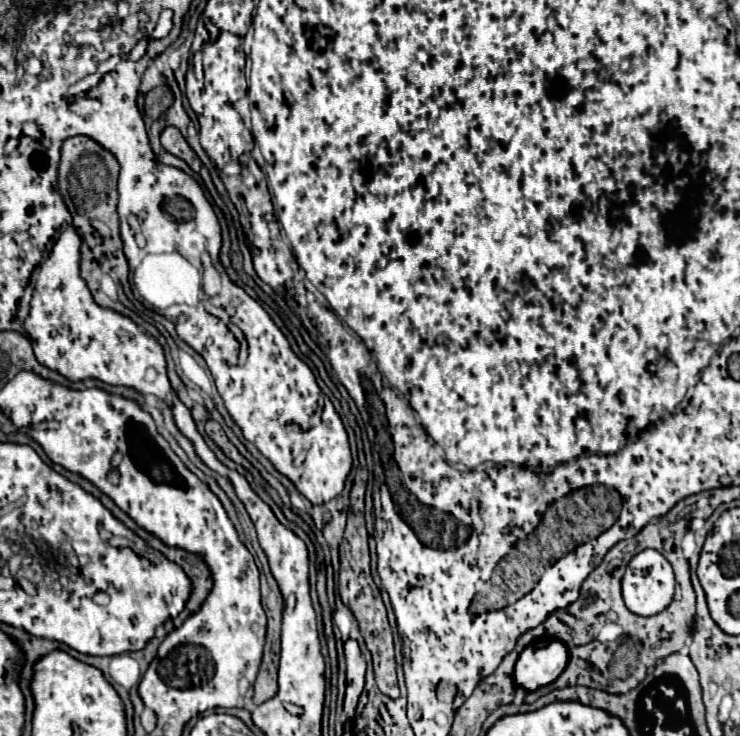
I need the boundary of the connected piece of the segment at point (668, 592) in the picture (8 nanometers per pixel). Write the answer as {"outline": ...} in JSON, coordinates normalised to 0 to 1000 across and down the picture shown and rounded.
{"outline":[[[873,746],[873,749],[862,751],[846,770],[843,787],[839,789],[841,811],[846,825],[854,833],[878,838],[892,833],[907,819],[912,795],[912,781],[903,760],[884,746]]]}

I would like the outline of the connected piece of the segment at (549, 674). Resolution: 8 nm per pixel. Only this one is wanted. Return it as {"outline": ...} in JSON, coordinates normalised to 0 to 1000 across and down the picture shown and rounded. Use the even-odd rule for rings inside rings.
{"outline":[[[738,863],[719,871],[697,898],[697,931],[722,939],[746,928],[768,901],[768,879]]]}

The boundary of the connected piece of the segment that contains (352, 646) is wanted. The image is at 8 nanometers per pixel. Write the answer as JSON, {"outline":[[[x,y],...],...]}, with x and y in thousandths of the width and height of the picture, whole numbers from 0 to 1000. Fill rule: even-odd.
{"outline":[[[472,868],[465,875],[465,891],[468,897],[468,939],[464,965],[468,974],[477,978],[485,947],[493,932],[495,898],[482,874]]]}

